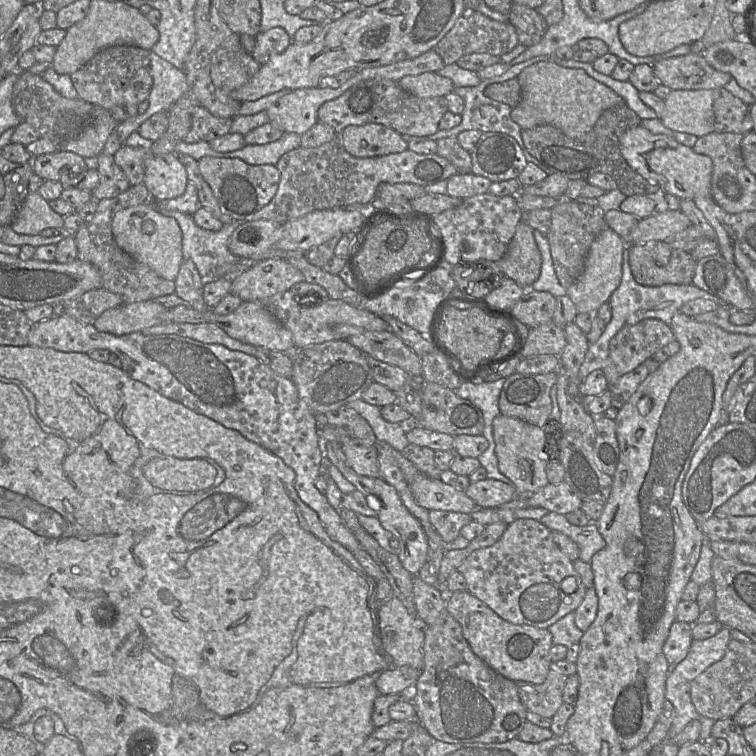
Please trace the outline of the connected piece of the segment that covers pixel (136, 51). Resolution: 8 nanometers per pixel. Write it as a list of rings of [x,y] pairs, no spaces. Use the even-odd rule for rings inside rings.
[[[131,45],[105,48],[70,75],[79,98],[107,110],[148,100],[153,85],[150,51]]]

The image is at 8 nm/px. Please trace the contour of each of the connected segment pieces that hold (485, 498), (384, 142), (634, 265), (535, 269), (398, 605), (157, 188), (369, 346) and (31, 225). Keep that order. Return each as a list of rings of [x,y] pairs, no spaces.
[[[489,478],[470,483],[464,492],[478,508],[498,508],[519,496],[514,485]]]
[[[371,122],[345,127],[341,143],[348,153],[359,158],[400,153],[408,149],[408,144],[396,130]]]
[[[667,241],[629,245],[630,269],[638,284],[656,287],[692,283],[697,261],[690,252],[674,248]]]
[[[526,221],[519,222],[505,254],[495,262],[502,275],[525,289],[538,279],[542,265],[533,231]]]
[[[397,598],[378,609],[383,649],[395,667],[411,666],[422,670],[424,627]]]
[[[177,154],[150,156],[144,162],[143,183],[153,200],[167,200],[181,196],[188,183],[188,175]]]
[[[368,331],[351,336],[347,341],[365,355],[395,365],[412,378],[421,378],[421,358],[392,331]]]
[[[29,192],[10,226],[18,234],[39,235],[46,228],[64,229],[64,217],[55,212],[39,192]]]

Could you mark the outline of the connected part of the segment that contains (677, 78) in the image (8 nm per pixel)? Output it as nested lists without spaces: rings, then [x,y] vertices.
[[[688,53],[655,62],[654,75],[671,90],[699,90],[724,87],[733,77],[710,66],[702,54]]]

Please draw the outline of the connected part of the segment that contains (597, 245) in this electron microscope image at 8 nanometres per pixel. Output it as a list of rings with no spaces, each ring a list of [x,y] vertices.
[[[608,226],[595,238],[586,257],[579,278],[567,290],[577,313],[595,314],[600,306],[607,303],[622,279],[623,251],[625,242]]]

